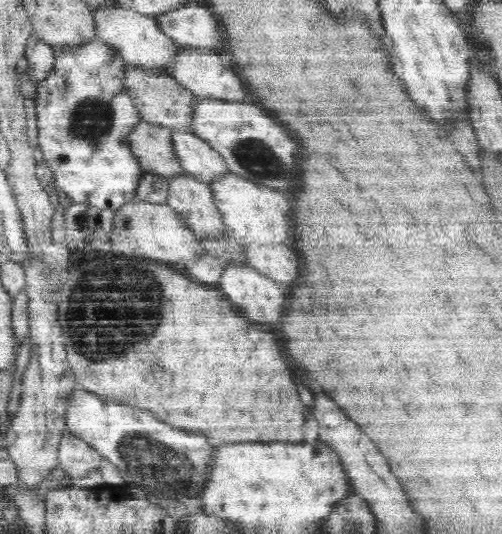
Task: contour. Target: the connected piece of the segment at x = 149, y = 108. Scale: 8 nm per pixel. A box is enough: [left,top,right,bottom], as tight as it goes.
[126,65,202,132]

